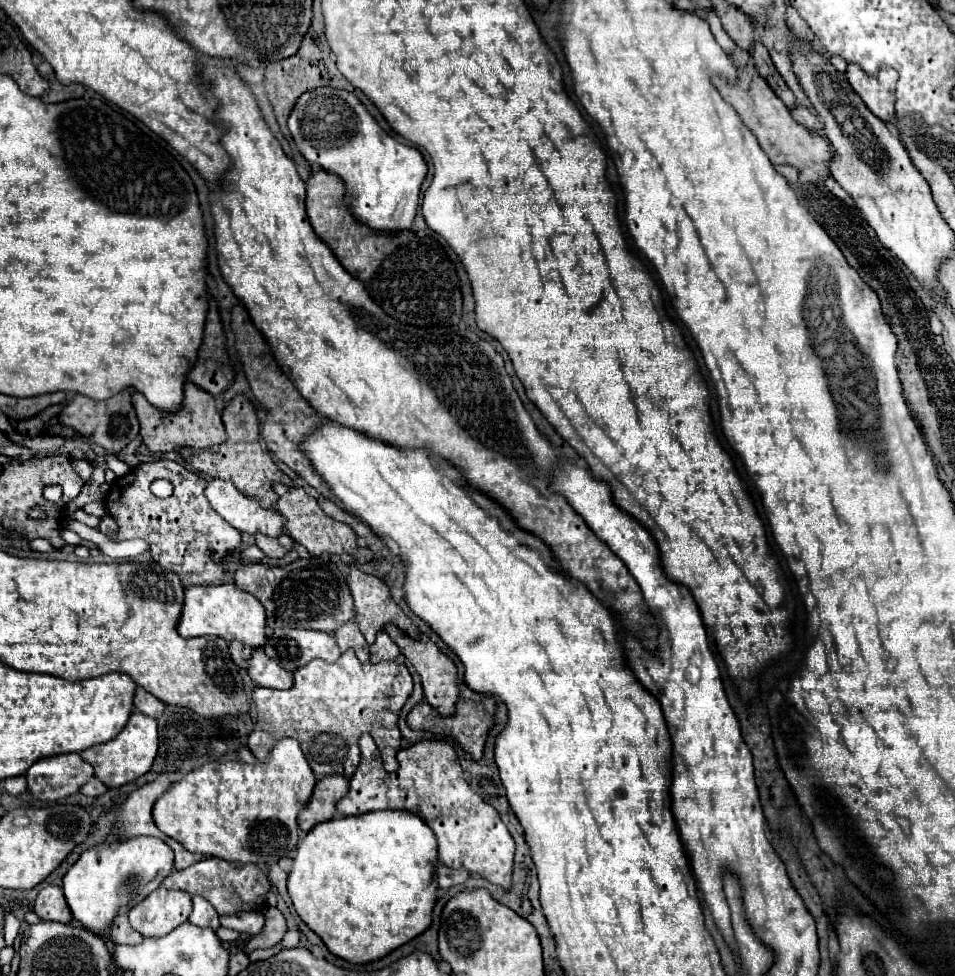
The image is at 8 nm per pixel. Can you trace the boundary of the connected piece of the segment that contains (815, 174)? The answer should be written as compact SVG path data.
M752 62L748 64L746 70L740 70L738 84L732 86L722 78L714 78L714 84L716 84L716 88L720 88L724 100L736 108L742 122L754 132L760 148L766 152L766 156L770 158L770 162L774 166L778 166L778 164L794 166L800 172L800 182L824 184L824 180L830 176L830 164L834 160L834 152L830 150L828 140L806 130L790 116L784 102L770 90L766 80L762 80L762 76L758 76Z

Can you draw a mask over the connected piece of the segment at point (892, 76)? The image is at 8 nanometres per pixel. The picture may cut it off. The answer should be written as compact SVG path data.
M848 66L846 76L866 108L886 124L892 124L890 120L894 114L894 88L898 74L892 68L882 68L878 76L864 76L858 66Z

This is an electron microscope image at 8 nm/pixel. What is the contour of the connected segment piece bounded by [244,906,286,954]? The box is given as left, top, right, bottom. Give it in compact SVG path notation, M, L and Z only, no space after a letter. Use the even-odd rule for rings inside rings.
M266 908L264 910L264 918L266 918L266 924L264 924L264 932L260 932L258 936L252 936L250 942L244 946L244 952L252 952L256 948L270 948L274 944L278 944L286 932L286 920L284 916L280 914L278 908Z

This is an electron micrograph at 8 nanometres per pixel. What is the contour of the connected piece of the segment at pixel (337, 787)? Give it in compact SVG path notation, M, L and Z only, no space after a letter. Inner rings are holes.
M332 774L324 776L316 782L314 792L306 806L298 814L298 826L302 832L308 832L312 826L330 820L336 814L334 804L346 794L348 788L348 778Z

